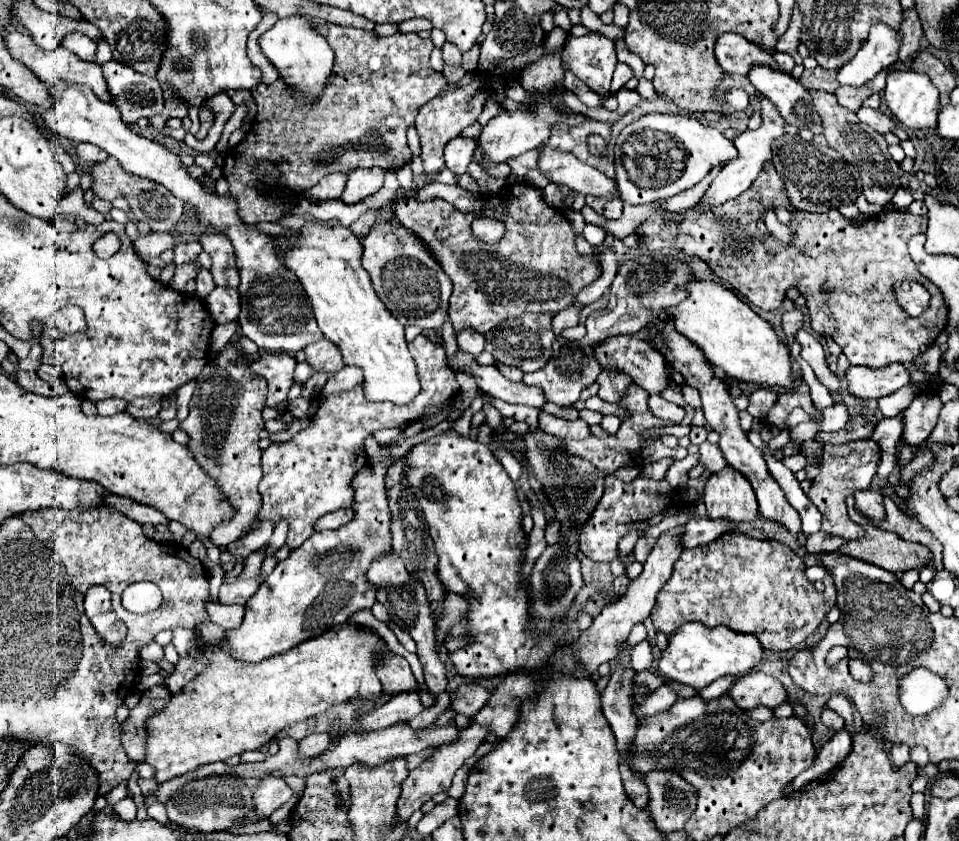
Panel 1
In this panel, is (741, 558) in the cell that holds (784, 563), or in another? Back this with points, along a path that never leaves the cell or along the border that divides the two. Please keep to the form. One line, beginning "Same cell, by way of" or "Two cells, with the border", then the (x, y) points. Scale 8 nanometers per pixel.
Same cell, by way of (762, 567)

